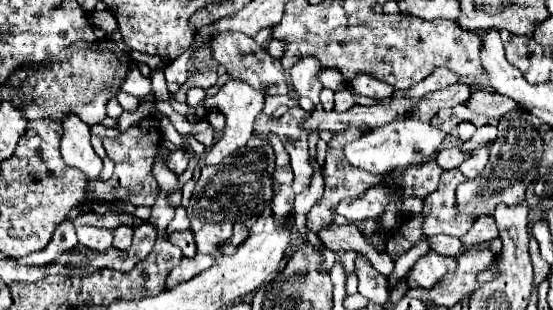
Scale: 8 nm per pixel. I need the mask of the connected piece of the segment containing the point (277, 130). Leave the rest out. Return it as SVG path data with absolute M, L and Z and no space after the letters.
M296 106L296 108L290 108L280 118L272 118L262 112L256 118L256 126L254 126L254 134L260 136L264 142L268 142L268 134L276 134L282 140L290 156L290 166L294 173L292 189L295 194L309 188L310 176L314 172L308 156L308 134L302 130L302 122L306 120L308 120L308 112Z

